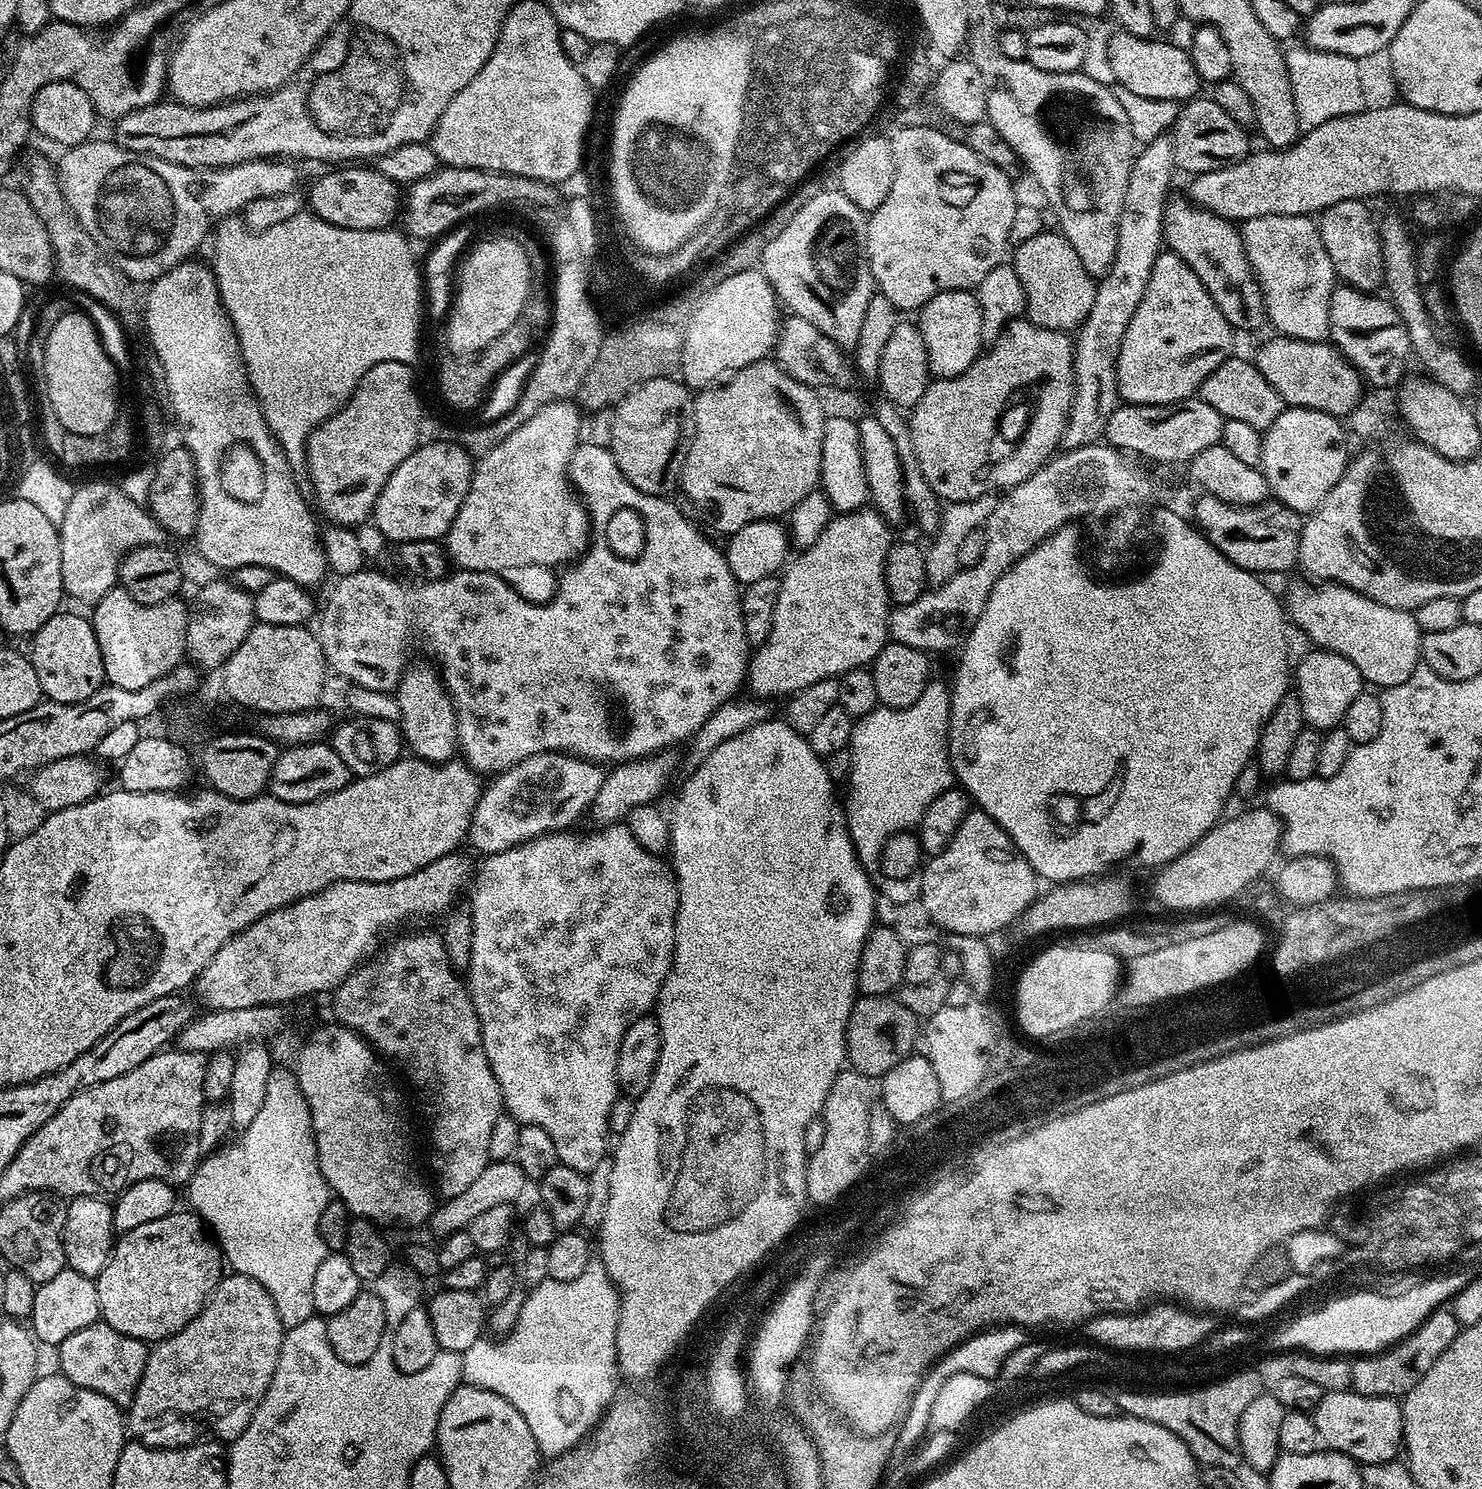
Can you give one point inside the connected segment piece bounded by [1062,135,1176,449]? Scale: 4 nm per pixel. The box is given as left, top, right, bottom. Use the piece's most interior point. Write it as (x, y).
(1140, 230)

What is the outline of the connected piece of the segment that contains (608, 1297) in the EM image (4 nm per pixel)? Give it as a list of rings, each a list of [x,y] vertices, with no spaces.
[[[593,1258],[585,1272],[574,1278],[574,1282],[546,1279],[531,1289],[525,1295],[514,1330],[507,1336],[497,1340],[481,1338],[470,1346],[470,1350],[462,1353],[463,1383],[476,1385],[480,1380],[512,1380],[512,1396],[508,1401],[516,1407],[518,1414],[530,1412],[530,1416],[526,1417],[526,1426],[530,1426],[530,1434],[534,1434],[537,1452],[544,1458],[561,1456],[590,1432],[617,1392],[616,1327],[619,1317],[619,1291],[606,1274],[603,1262]]]

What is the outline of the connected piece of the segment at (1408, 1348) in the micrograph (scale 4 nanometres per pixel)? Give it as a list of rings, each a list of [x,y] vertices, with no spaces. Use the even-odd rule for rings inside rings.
[[[1441,1306],[1435,1312],[1425,1317],[1423,1321],[1408,1336],[1404,1336],[1391,1347],[1375,1354],[1360,1354],[1351,1361],[1352,1386],[1351,1391],[1363,1396],[1391,1396],[1403,1398],[1408,1395],[1418,1382],[1446,1354],[1450,1342],[1462,1331],[1462,1326],[1456,1321],[1451,1307]]]

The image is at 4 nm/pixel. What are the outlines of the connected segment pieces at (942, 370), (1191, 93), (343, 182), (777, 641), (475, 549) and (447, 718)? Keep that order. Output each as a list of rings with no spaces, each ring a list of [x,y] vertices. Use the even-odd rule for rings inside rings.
[[[971,291],[939,292],[918,310],[918,327],[926,342],[928,370],[945,380],[962,374],[982,354],[986,341],[982,334],[982,310]]]
[[[1123,30],[1113,34],[1108,44],[1109,60],[1115,83],[1145,98],[1170,99],[1177,102],[1192,100],[1201,91],[1199,88],[1202,88],[1202,81],[1198,70],[1194,70],[1190,52],[1186,49],[1179,49],[1167,39],[1156,39],[1135,36]]]
[[[336,166],[333,172],[324,172],[306,193],[310,212],[320,219],[350,230],[388,228],[397,223],[402,212],[402,188],[376,166]]]
[[[863,506],[856,511],[833,515],[818,540],[803,549],[800,557],[783,569],[779,577],[778,602],[774,606],[774,622],[766,642],[751,653],[748,661],[746,688],[756,698],[793,696],[814,682],[840,677],[851,668],[871,665],[876,655],[889,643],[888,614],[890,601],[884,571],[886,554],[894,542],[893,529],[875,507]]]
[[[571,399],[555,400],[530,422],[522,422],[510,438],[498,442],[494,450],[475,461],[468,497],[462,502],[446,537],[446,555],[465,572],[495,572],[524,600],[546,604],[558,587],[558,572],[588,551],[590,521],[588,509],[570,483],[570,458],[582,440],[581,409]]]
[[[428,668],[407,669],[400,678],[394,695],[399,704],[399,726],[407,749],[417,758],[428,763],[444,763],[453,759],[456,752],[456,716],[452,700],[439,673]]]

